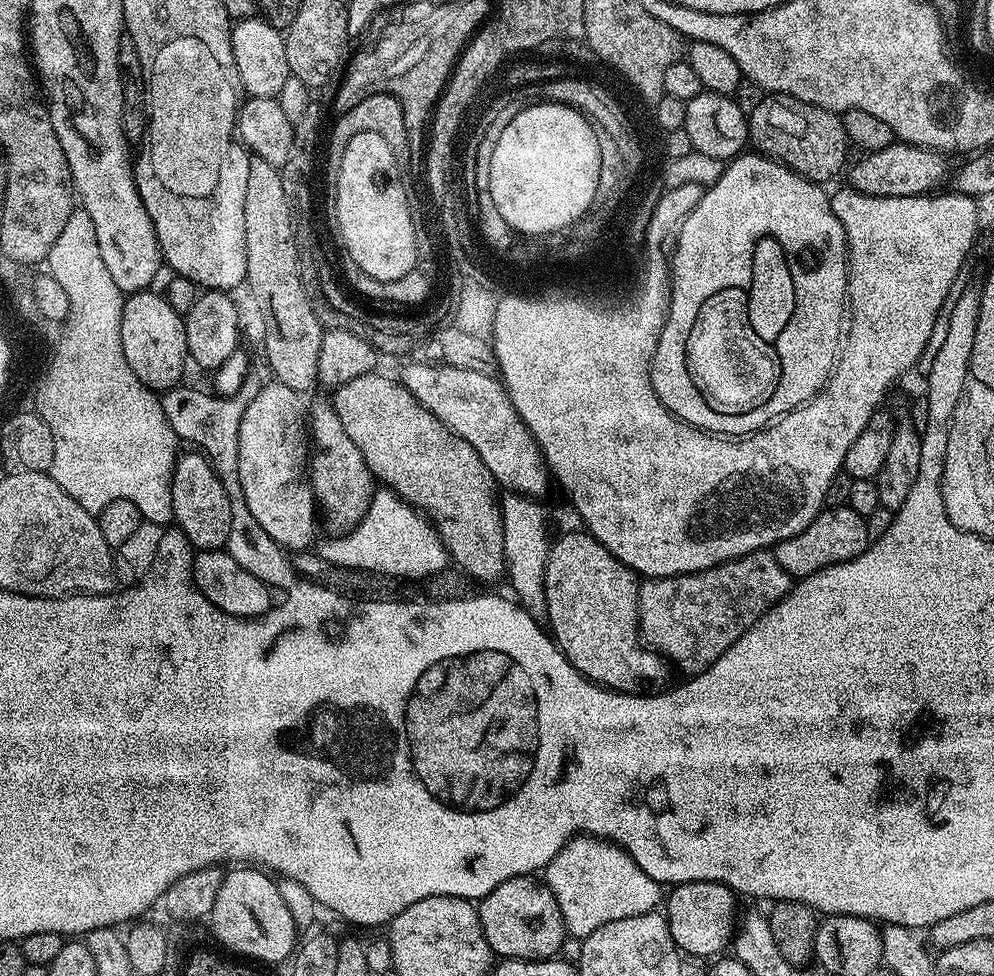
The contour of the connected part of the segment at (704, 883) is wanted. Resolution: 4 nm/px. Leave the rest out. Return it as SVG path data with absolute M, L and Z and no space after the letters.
M699 880L677 884L669 892L672 893L666 896L666 915L677 948L687 955L689 952L692 956L719 957L723 953L720 951L729 947L738 927L737 897L732 889L713 880Z

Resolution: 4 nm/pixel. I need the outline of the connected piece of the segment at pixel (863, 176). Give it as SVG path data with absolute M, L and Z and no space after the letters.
M894 142L885 150L867 153L850 174L851 187L874 197L912 197L935 191L948 174L949 160L943 153Z

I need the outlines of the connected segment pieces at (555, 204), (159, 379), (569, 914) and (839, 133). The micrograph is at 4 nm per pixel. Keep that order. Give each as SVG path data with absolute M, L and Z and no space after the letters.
M531 103L502 130L494 166L496 203L514 231L525 236L542 236L547 232L567 229L577 220L587 217L595 200L600 158L593 121L583 116L577 108L568 108L564 104Z
M153 290L131 293L124 301L120 337L126 362L133 374L151 390L175 388L185 378L184 367L189 367L190 357L186 346L184 317L170 306L167 295Z
M594 836L572 837L543 869L542 876L558 902L558 910L562 910L564 930L569 937L589 936L598 926L606 926L606 922L655 912L662 904L661 884L650 878L620 845Z
M768 94L762 102L758 102L758 110L754 110L748 116L748 134L751 143L753 145L756 143L760 147L757 149L763 155L770 156L773 160L778 160L786 167L794 169L800 176L817 182L834 179L843 170L850 151L843 119L837 113L783 94Z

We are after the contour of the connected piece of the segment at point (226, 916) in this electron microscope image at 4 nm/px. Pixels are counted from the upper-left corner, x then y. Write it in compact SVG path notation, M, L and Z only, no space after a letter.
M236 866L231 873L225 875L222 886L218 890L216 900L216 933L224 936L232 948L240 948L240 952L252 952L252 956L267 958L267 960L277 960L284 956L284 952L289 952L291 944L298 939L298 927L294 918L290 916L286 903L279 894L279 886L275 879L272 880L267 871L256 866Z

